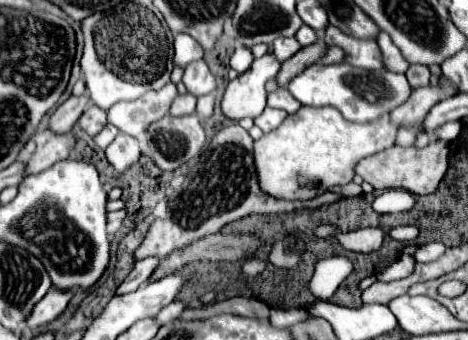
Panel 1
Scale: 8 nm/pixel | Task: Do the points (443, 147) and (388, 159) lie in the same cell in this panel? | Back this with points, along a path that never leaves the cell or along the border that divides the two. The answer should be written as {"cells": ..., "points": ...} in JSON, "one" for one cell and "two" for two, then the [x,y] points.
{"cells":"one","points":[[416,164]]}

